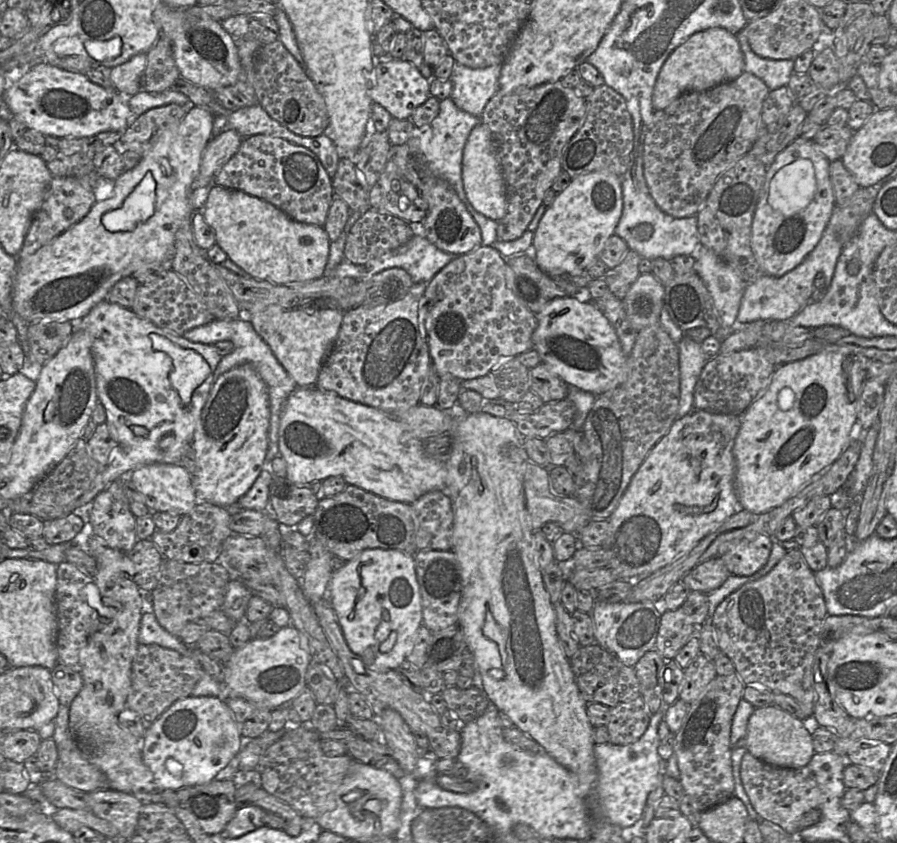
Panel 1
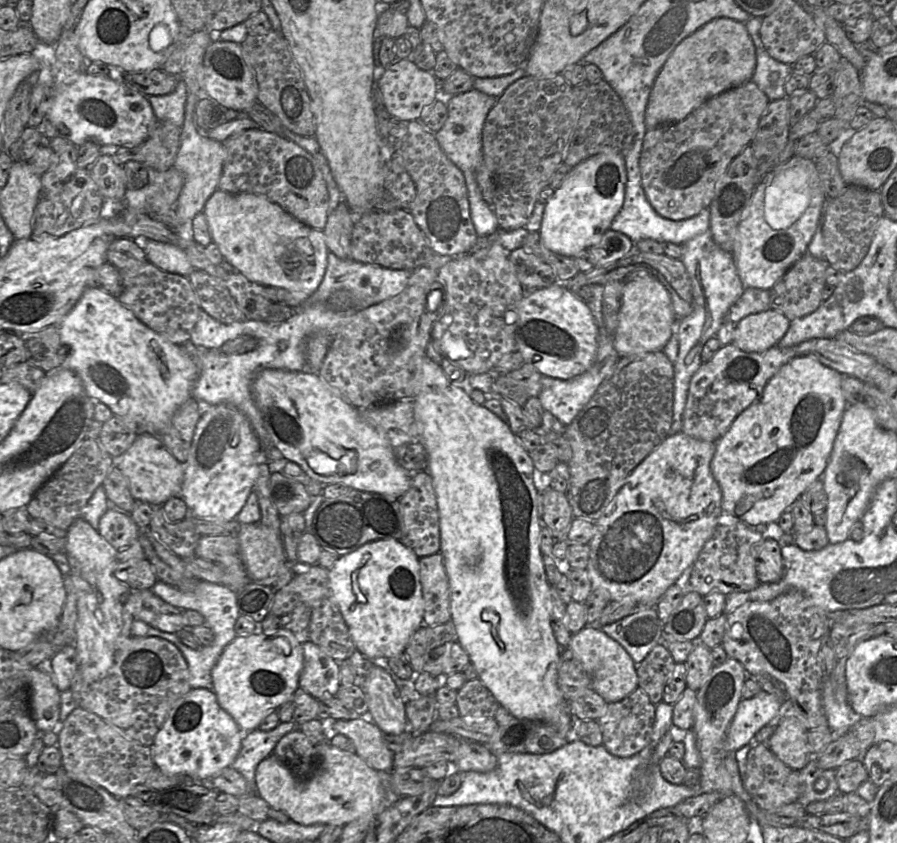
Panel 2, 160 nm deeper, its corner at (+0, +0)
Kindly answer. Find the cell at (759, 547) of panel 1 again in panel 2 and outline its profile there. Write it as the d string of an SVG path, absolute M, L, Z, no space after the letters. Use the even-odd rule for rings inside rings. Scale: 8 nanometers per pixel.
M766 538L757 548L756 573L760 583L775 583L784 575L784 564L779 543Z

